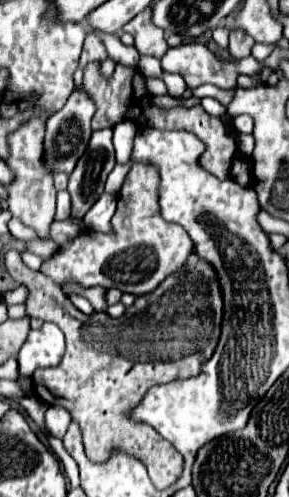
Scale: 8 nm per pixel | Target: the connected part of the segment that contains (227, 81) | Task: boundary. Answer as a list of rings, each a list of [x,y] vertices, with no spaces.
[[[184,43],[180,47],[170,47],[162,57],[162,69],[170,73],[180,73],[190,89],[196,89],[202,84],[213,84],[221,89],[232,89],[237,86],[238,75],[254,75],[260,65],[254,57],[246,57],[240,61],[220,61],[206,45],[202,43]]]

